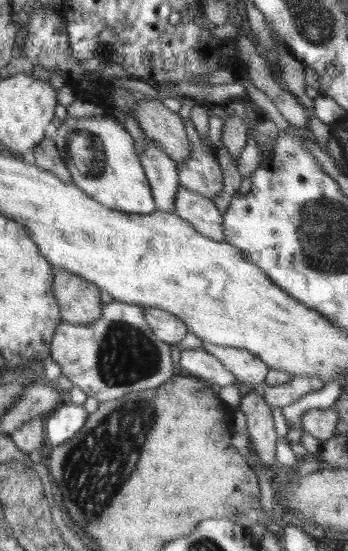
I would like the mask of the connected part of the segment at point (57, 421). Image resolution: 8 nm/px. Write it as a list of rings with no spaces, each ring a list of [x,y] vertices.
[[[74,402],[61,403],[46,417],[46,441],[52,448],[66,443],[74,437],[86,423],[88,412],[83,405]]]

